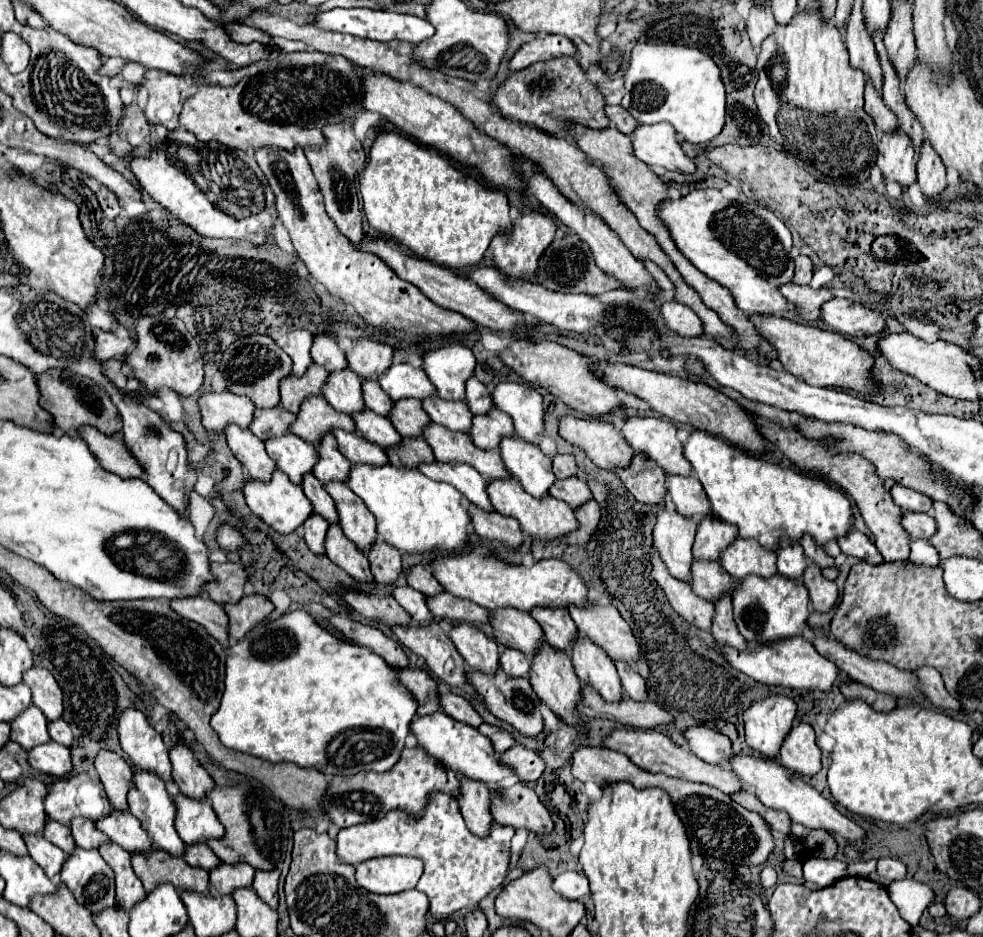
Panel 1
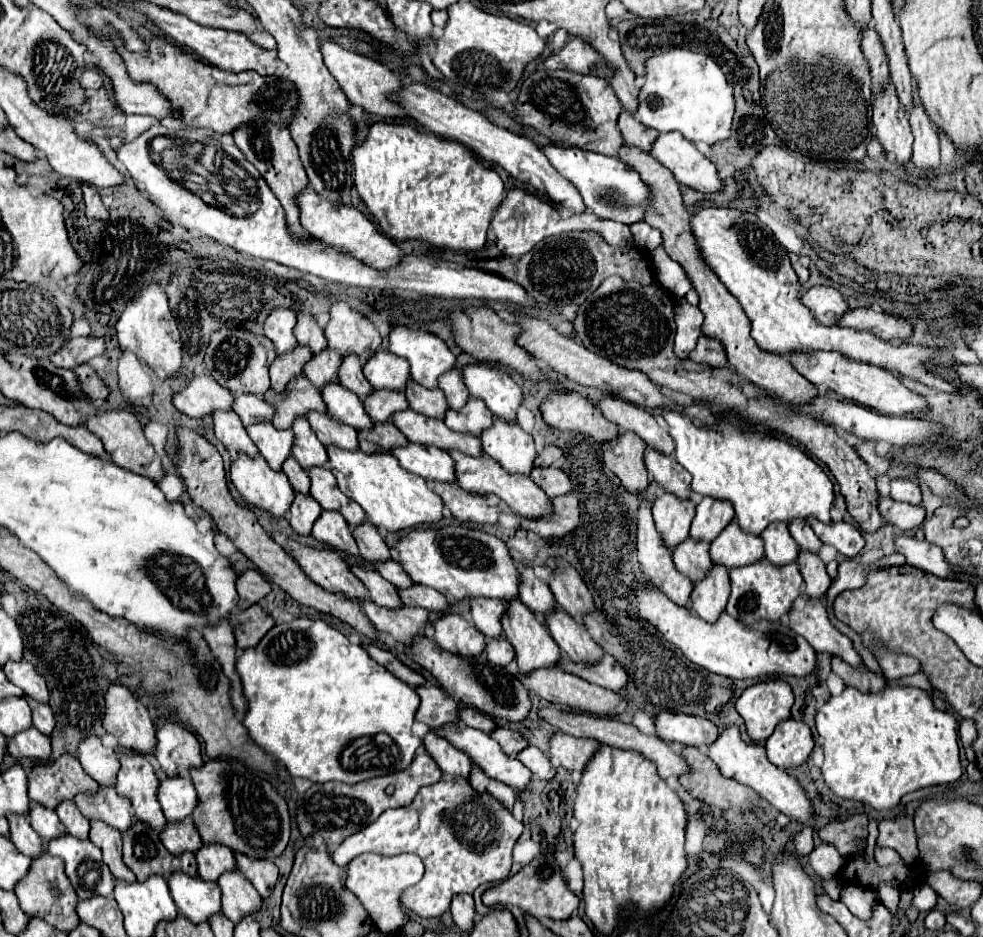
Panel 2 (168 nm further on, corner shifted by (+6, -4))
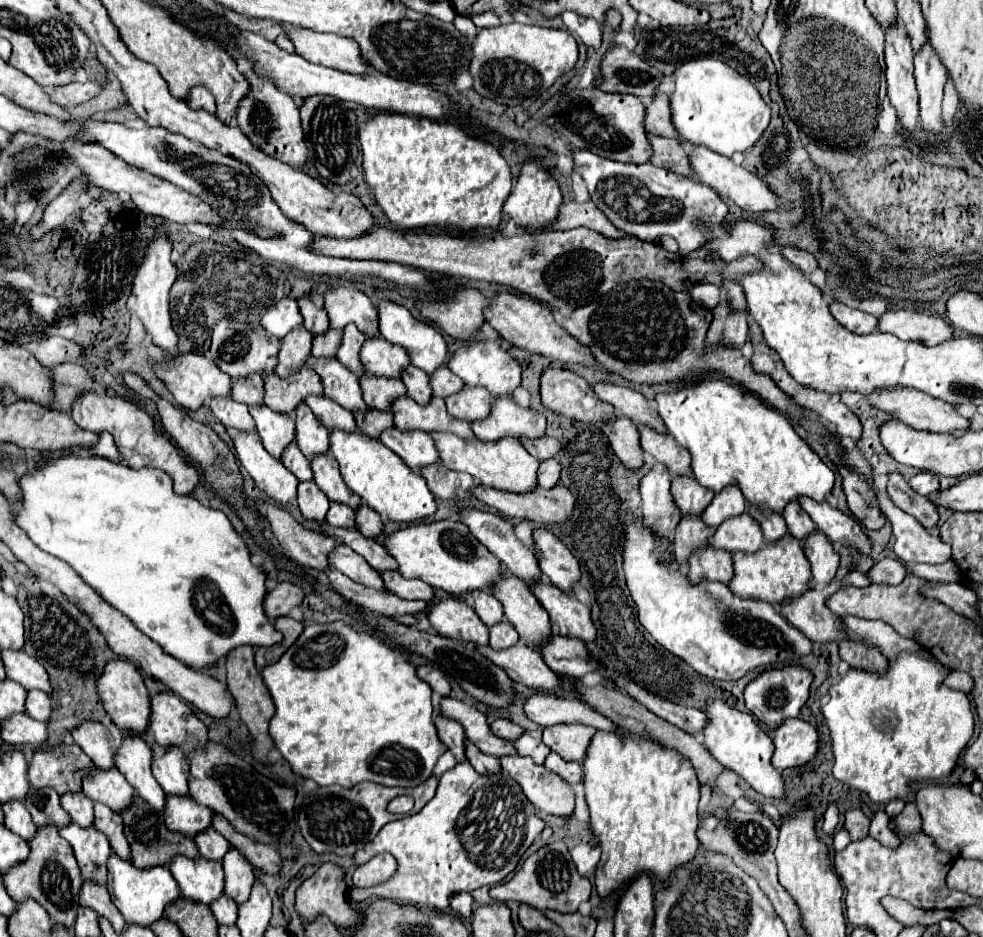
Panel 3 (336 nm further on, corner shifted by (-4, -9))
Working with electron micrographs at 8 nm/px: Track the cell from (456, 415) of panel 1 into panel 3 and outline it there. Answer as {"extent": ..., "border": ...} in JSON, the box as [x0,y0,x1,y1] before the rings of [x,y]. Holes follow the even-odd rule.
{"extent":[402,365,432,405],"border":[[[410,365],[402,377],[402,383],[408,389],[408,397],[412,397],[420,405],[428,405],[432,401],[432,387],[430,387],[430,377]]]}

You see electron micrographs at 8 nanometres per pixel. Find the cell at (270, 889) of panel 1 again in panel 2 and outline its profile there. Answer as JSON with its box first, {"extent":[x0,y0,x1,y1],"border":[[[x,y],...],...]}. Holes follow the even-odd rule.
{"extent":[234,852,278,898],"border":[[[240,852],[234,854],[238,870],[254,884],[262,898],[268,898],[274,890],[278,880],[278,868],[272,860],[250,860],[250,856],[242,856]]]}

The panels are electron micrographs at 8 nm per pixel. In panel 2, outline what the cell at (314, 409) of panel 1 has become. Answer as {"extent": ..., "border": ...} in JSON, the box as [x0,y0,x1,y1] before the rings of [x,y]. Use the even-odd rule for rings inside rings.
{"extent":[264,376,326,428],"border":[[[296,376],[286,386],[286,392],[266,392],[264,400],[274,406],[274,426],[276,428],[292,428],[292,422],[300,414],[308,414],[310,410],[326,412],[326,404],[320,396],[320,390],[306,380],[306,376]]]}

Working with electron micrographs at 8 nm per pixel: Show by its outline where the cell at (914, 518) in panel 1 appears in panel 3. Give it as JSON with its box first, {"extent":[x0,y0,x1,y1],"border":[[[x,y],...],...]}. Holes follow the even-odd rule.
{"extent":[888,473,938,529],"border":[[[898,473],[888,475],[888,497],[904,513],[920,521],[922,527],[932,529],[938,523],[938,507],[928,497],[920,497],[918,493],[914,493],[912,487]]]}

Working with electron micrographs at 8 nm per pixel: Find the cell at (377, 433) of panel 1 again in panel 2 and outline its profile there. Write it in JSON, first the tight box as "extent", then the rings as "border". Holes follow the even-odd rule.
{"extent":[322,380,374,430],"border":[[[338,380],[324,384],[322,398],[334,420],[348,424],[356,430],[368,430],[374,426],[370,416],[366,416],[366,410],[362,406],[360,398],[354,396],[348,388],[342,388],[342,384]]]}

